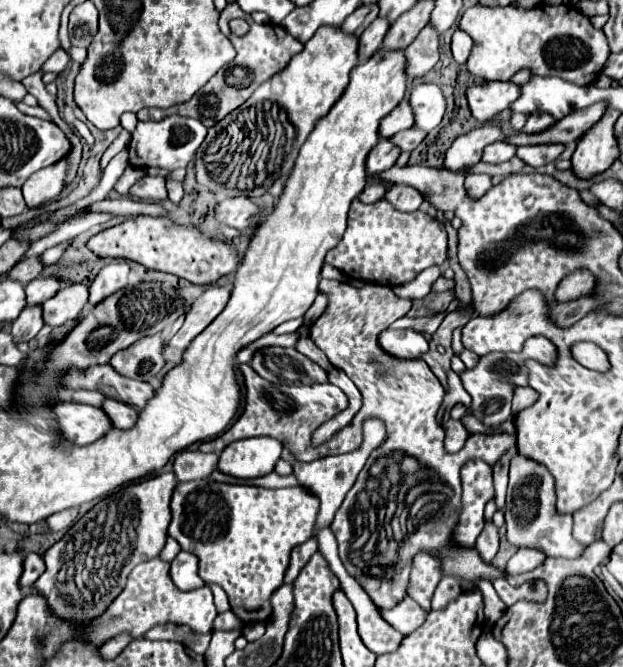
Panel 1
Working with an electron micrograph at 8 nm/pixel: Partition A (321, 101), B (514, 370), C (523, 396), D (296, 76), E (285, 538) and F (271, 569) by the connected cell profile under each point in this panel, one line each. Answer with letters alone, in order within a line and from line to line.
A D
B
C
E F

